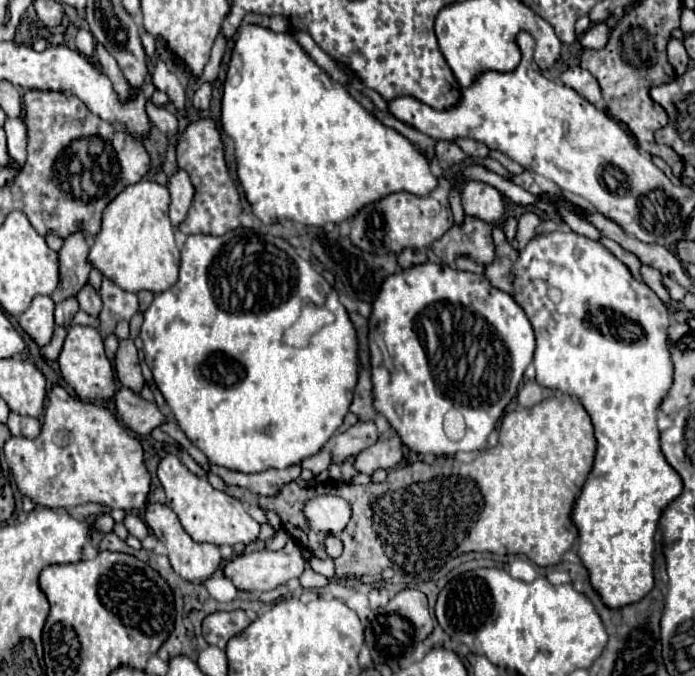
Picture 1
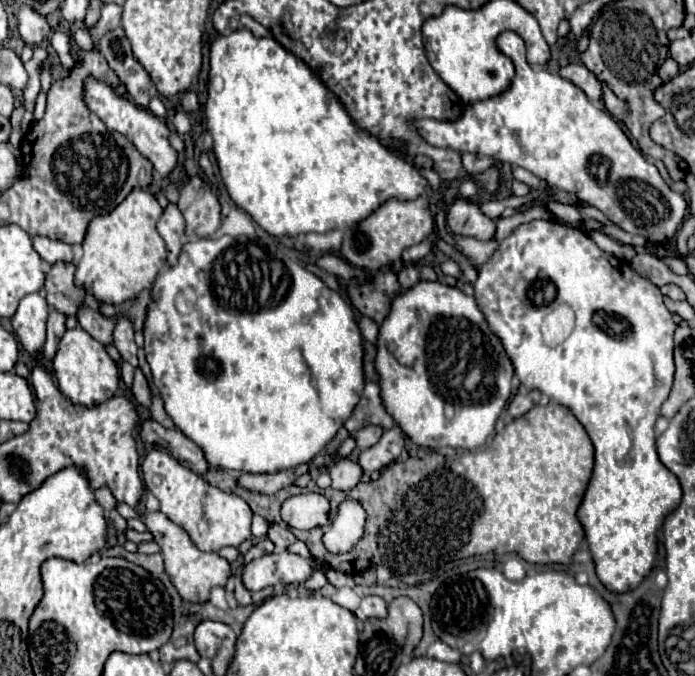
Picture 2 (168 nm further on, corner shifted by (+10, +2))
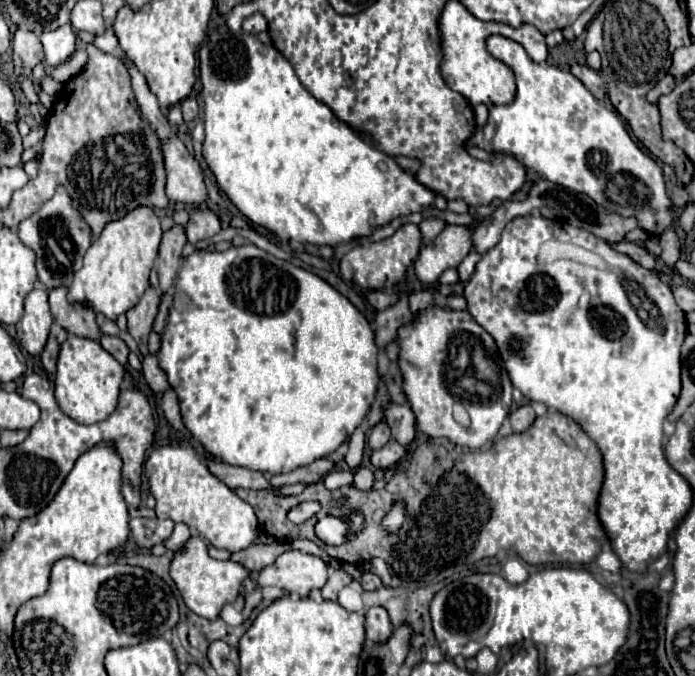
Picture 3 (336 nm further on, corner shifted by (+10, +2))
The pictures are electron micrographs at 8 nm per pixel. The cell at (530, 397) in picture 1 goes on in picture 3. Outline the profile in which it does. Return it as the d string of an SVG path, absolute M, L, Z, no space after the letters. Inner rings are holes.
M524 404L524 406L516 408L514 412L510 412L508 418L510 418L510 424L512 424L514 432L524 432L534 422L536 414L534 414L534 410L532 410L530 404Z

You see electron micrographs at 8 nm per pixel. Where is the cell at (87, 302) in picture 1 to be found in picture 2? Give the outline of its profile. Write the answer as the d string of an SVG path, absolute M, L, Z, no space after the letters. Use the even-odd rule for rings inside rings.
M82 306L80 312L78 312L78 322L80 326L92 336L96 338L100 344L108 346L112 344L112 332L118 321L119 317L115 317L113 320L104 320L104 316L100 312L94 312L90 310L88 306Z

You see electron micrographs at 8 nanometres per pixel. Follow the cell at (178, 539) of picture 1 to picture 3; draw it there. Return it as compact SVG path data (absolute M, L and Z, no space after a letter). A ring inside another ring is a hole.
M198 534L190 536L188 542L184 544L184 548L174 552L174 558L170 562L170 578L174 580L176 588L180 590L182 598L184 598L184 604L194 614L198 614L202 618L208 618L208 620L218 618L222 606L226 602L232 602L238 596L238 592L242 588L242 582L248 576L250 576L250 572L244 566L240 566L240 564L236 564L232 560L220 562L220 560L210 558L208 546Z

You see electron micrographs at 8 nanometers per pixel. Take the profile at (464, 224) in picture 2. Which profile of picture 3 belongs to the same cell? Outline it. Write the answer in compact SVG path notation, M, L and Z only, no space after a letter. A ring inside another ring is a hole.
M446 224L436 240L420 250L414 264L418 280L424 284L434 284L446 268L456 268L472 250L472 234L472 226Z

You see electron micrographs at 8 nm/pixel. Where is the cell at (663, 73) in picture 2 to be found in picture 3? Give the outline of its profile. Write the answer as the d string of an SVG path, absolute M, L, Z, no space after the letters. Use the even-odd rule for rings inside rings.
M666 74L650 92L648 92L648 100L652 102L652 104L656 104L658 102L658 98L662 96L662 94L668 94L668 92L672 92L674 90L674 86L676 86L676 80L672 78L672 74Z

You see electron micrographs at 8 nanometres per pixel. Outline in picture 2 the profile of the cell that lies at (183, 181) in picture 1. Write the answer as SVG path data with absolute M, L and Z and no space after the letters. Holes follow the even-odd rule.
M168 204L162 218L158 220L158 232L166 242L168 264L174 266L178 262L178 254L182 250L182 238L184 238L184 216L180 214L178 206Z

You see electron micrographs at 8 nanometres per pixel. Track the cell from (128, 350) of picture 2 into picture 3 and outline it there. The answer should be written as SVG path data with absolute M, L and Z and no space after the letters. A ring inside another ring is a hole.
M148 288L144 292L144 296L140 298L140 302L126 312L126 320L128 320L128 332L130 336L138 342L138 348L140 348L140 354L146 356L148 354L148 348L146 348L146 340L148 340L148 334L152 330L152 322L154 322L154 316L158 312L158 304L160 304L160 298L158 298L158 292L154 288Z

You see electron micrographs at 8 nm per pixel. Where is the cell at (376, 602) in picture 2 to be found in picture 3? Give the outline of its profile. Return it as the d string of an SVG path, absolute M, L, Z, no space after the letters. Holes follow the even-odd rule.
M372 606L366 610L366 638L372 642L384 642L392 634L392 622L382 606Z

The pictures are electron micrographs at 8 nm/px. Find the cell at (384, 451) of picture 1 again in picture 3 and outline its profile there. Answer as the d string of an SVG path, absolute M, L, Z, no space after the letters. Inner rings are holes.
M392 440L392 442L388 442L388 446L382 446L380 450L374 450L370 462L372 462L374 468L386 470L386 468L394 466L404 454L406 454L406 448L400 444L400 456L398 456L398 442Z

